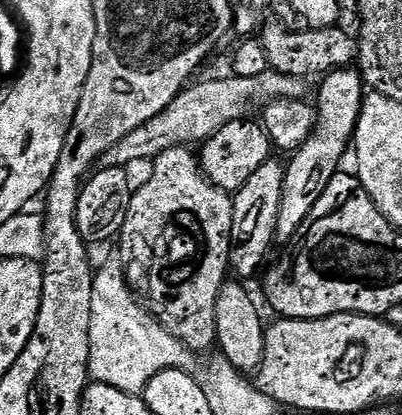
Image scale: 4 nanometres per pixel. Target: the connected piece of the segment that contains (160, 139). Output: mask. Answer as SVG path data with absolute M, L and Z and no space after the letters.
M267 68L256 77L230 76L224 80L210 80L196 86L191 85L185 87L177 94L173 102L168 105L164 111L156 115L154 118L146 121L142 126L132 130L130 134L124 136L120 142L107 150L97 161L97 165L101 171L115 171L118 166L126 166L134 162L146 160L153 161L162 152L174 148L185 147L191 145L190 142L203 143L211 138L215 133L220 131L222 127L233 122L239 121L241 118L247 117L252 105L267 107L269 104L278 101L283 102L302 102L308 97L309 81L302 77L294 77L292 75L284 75L278 71Z

